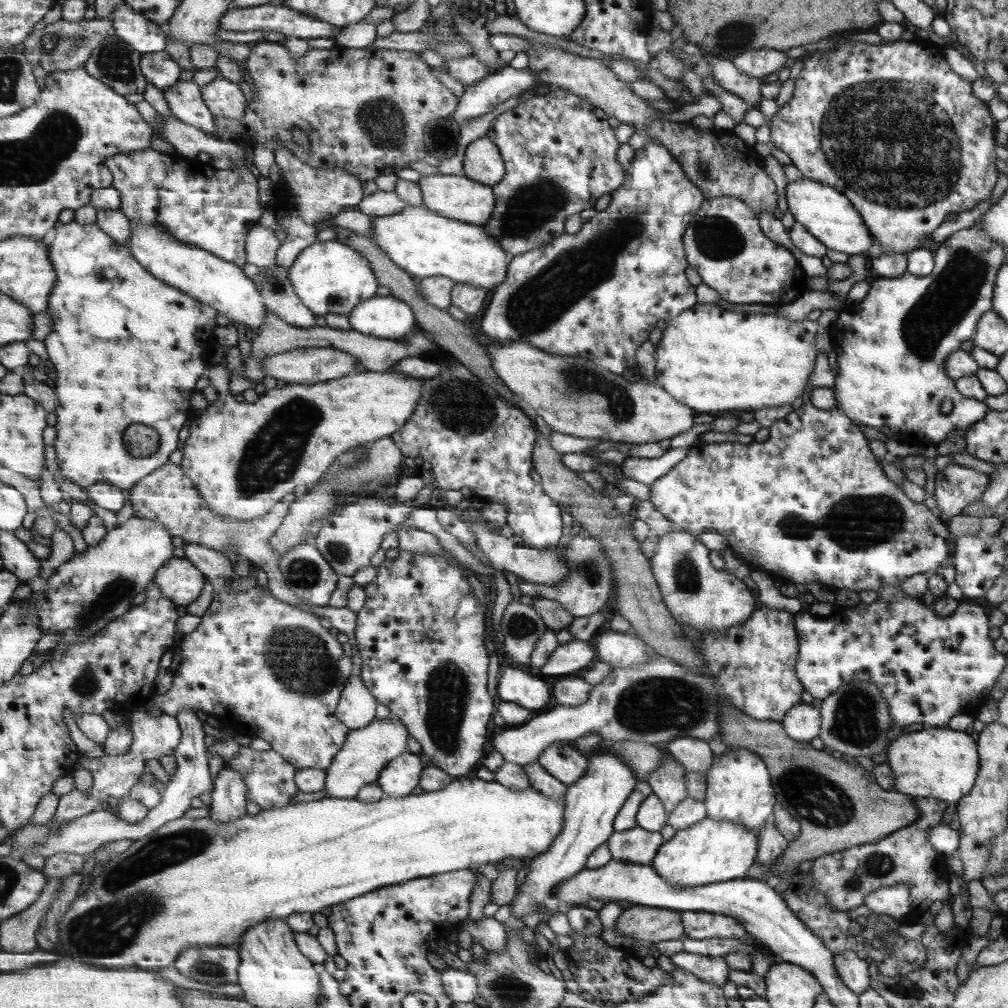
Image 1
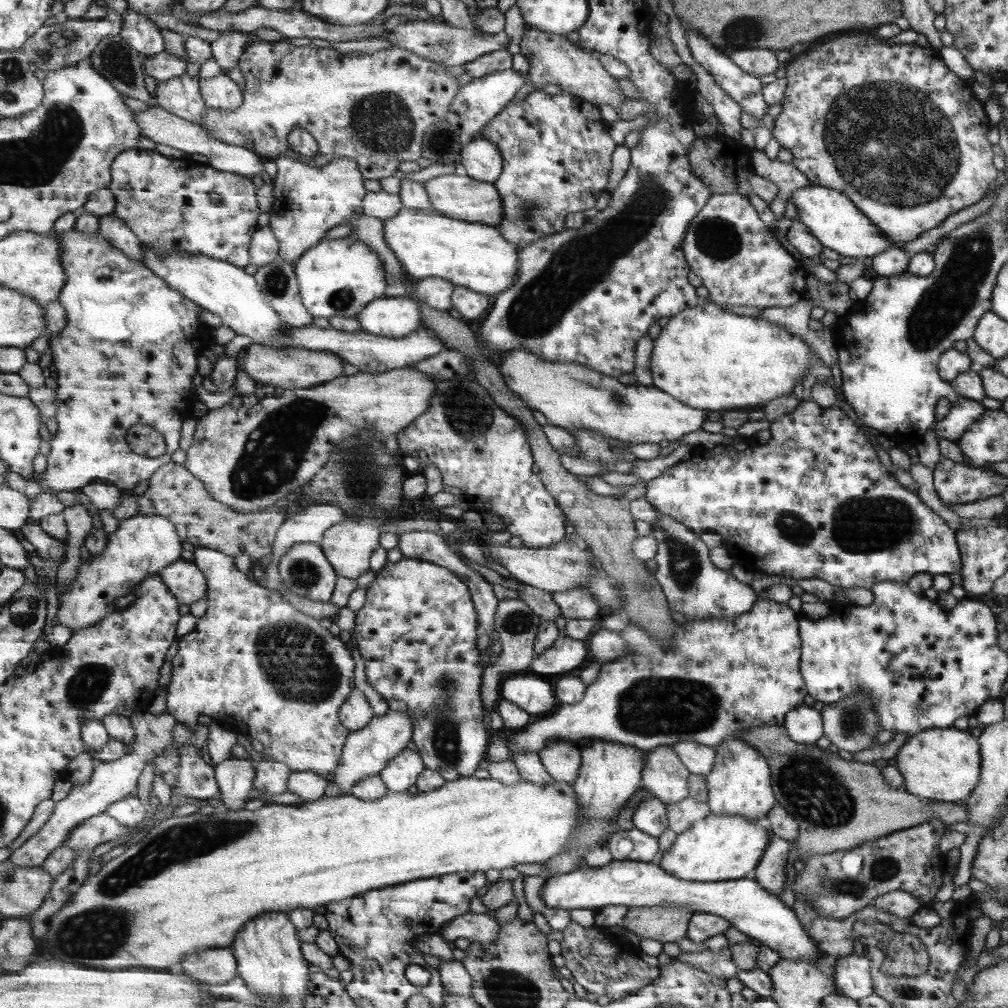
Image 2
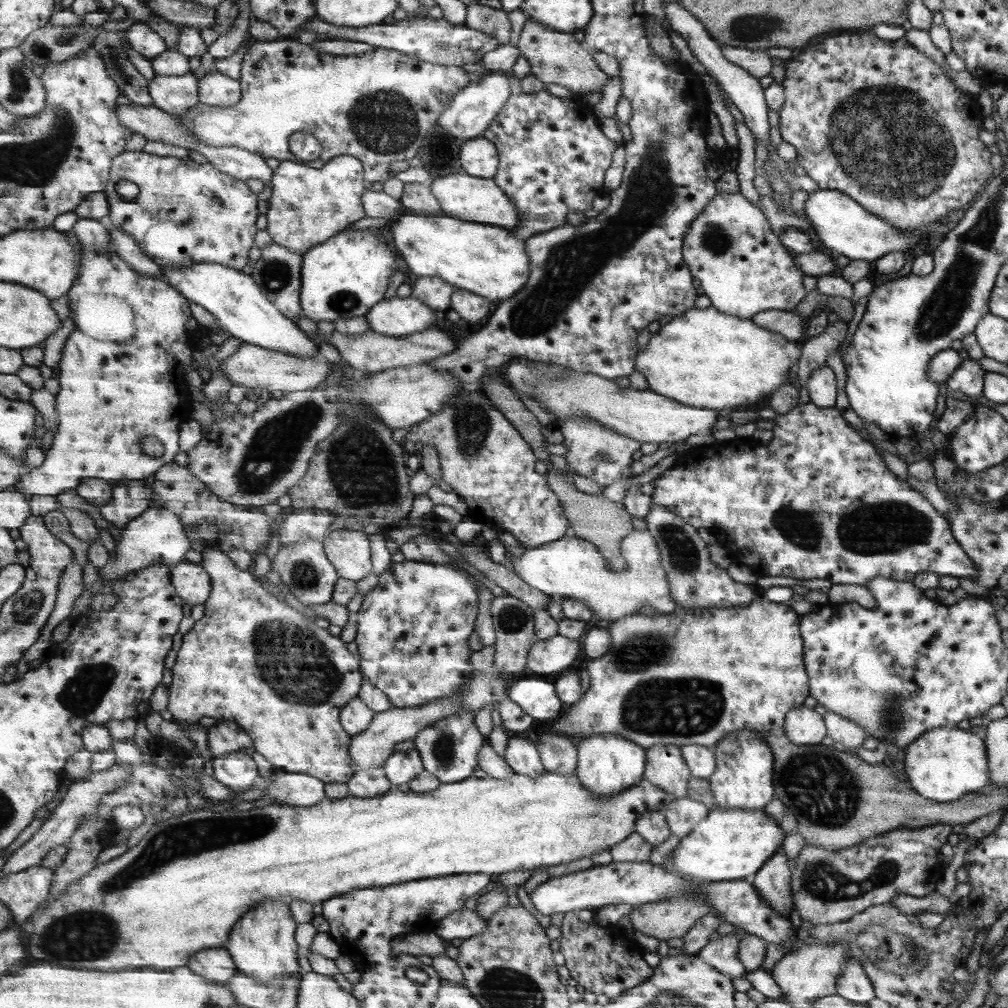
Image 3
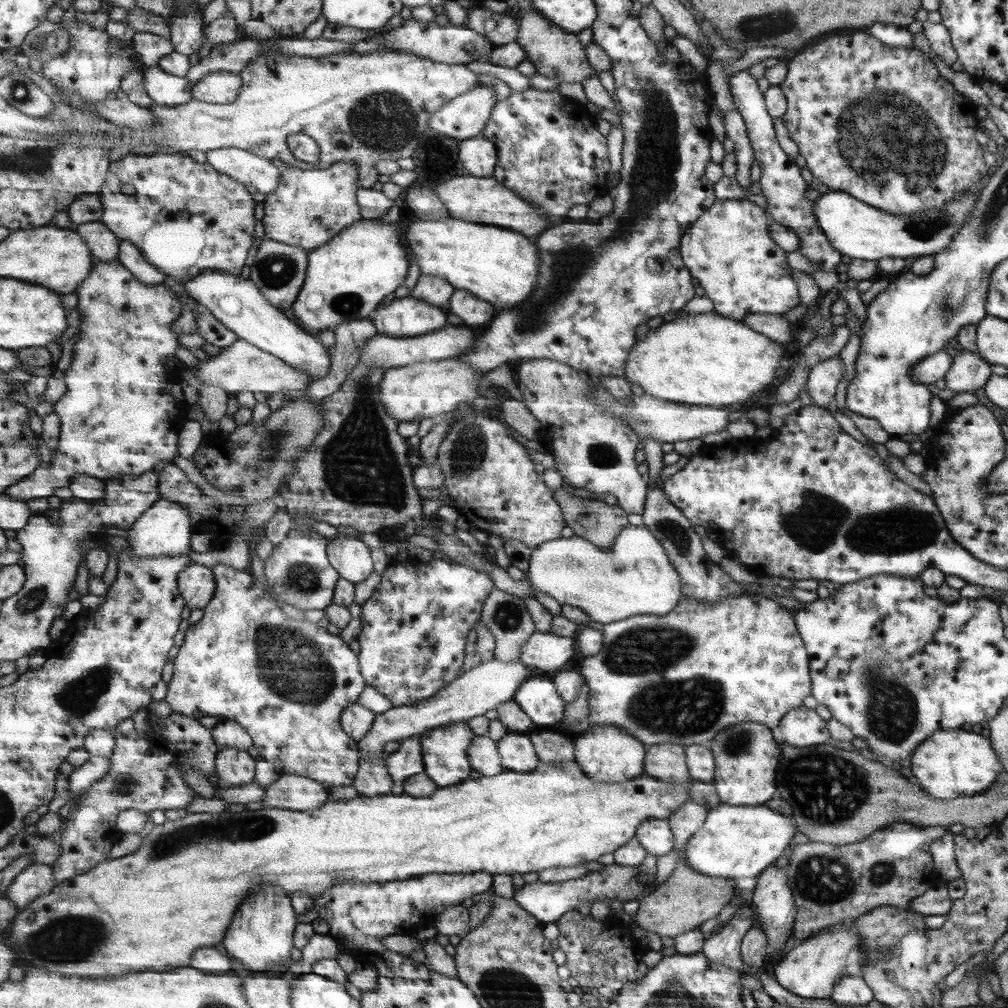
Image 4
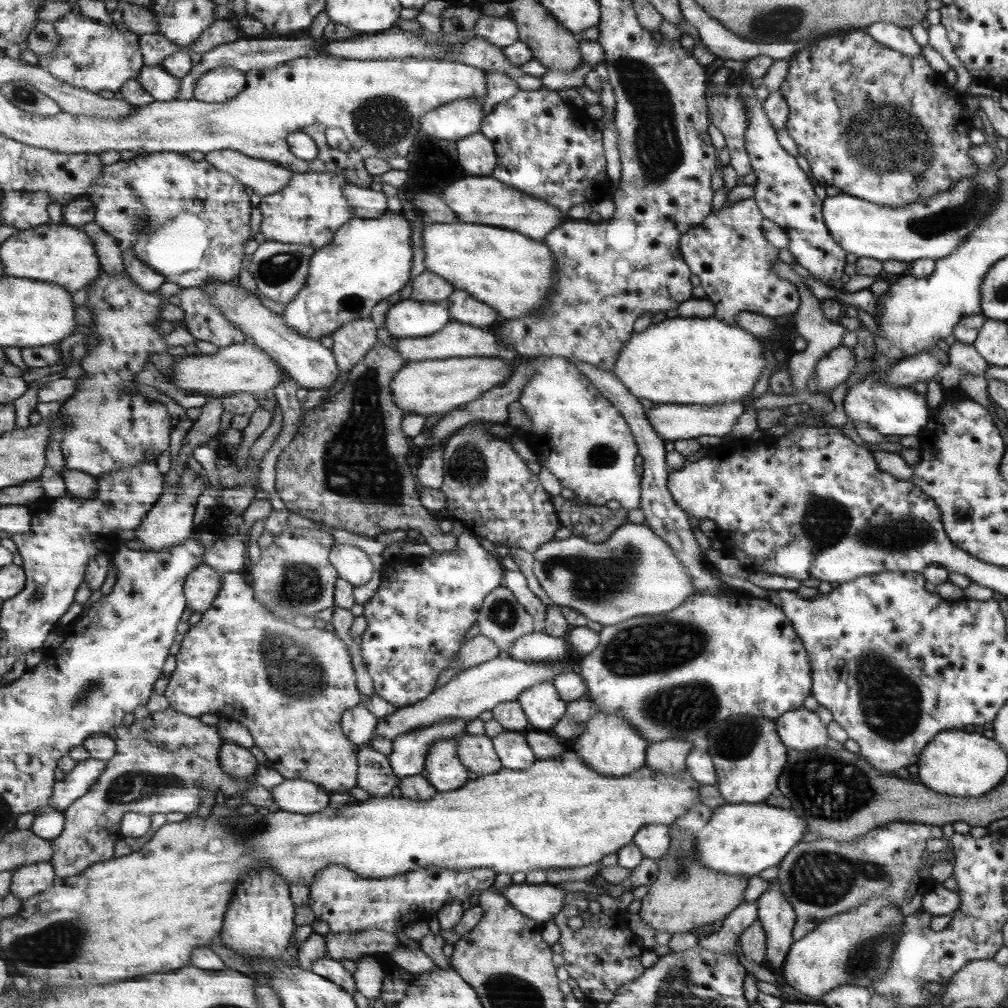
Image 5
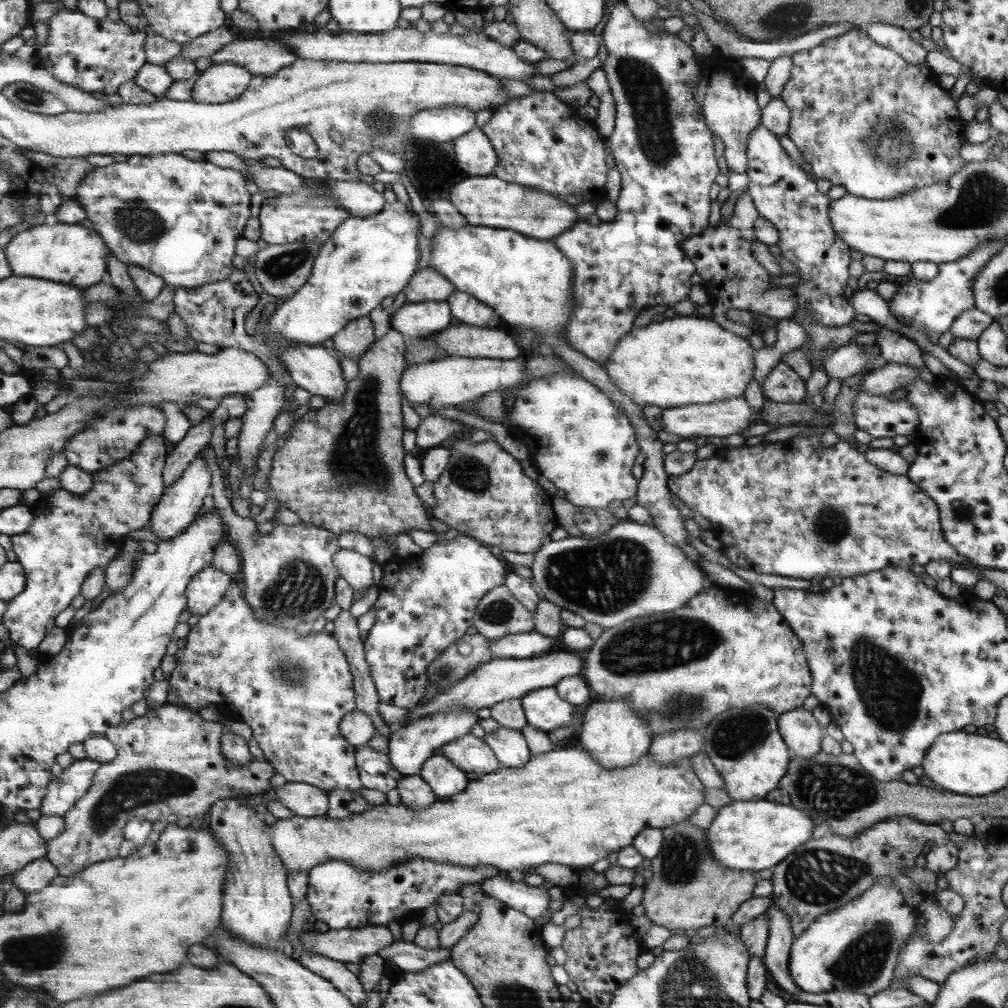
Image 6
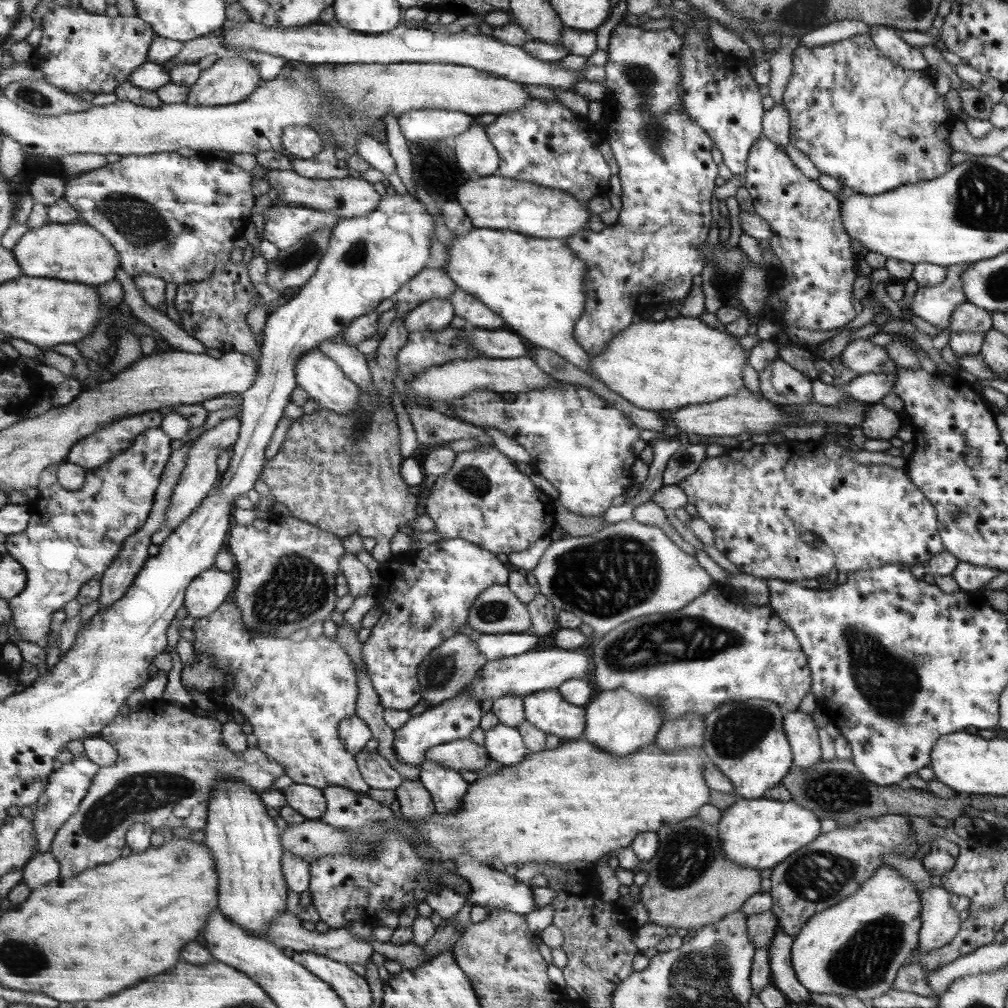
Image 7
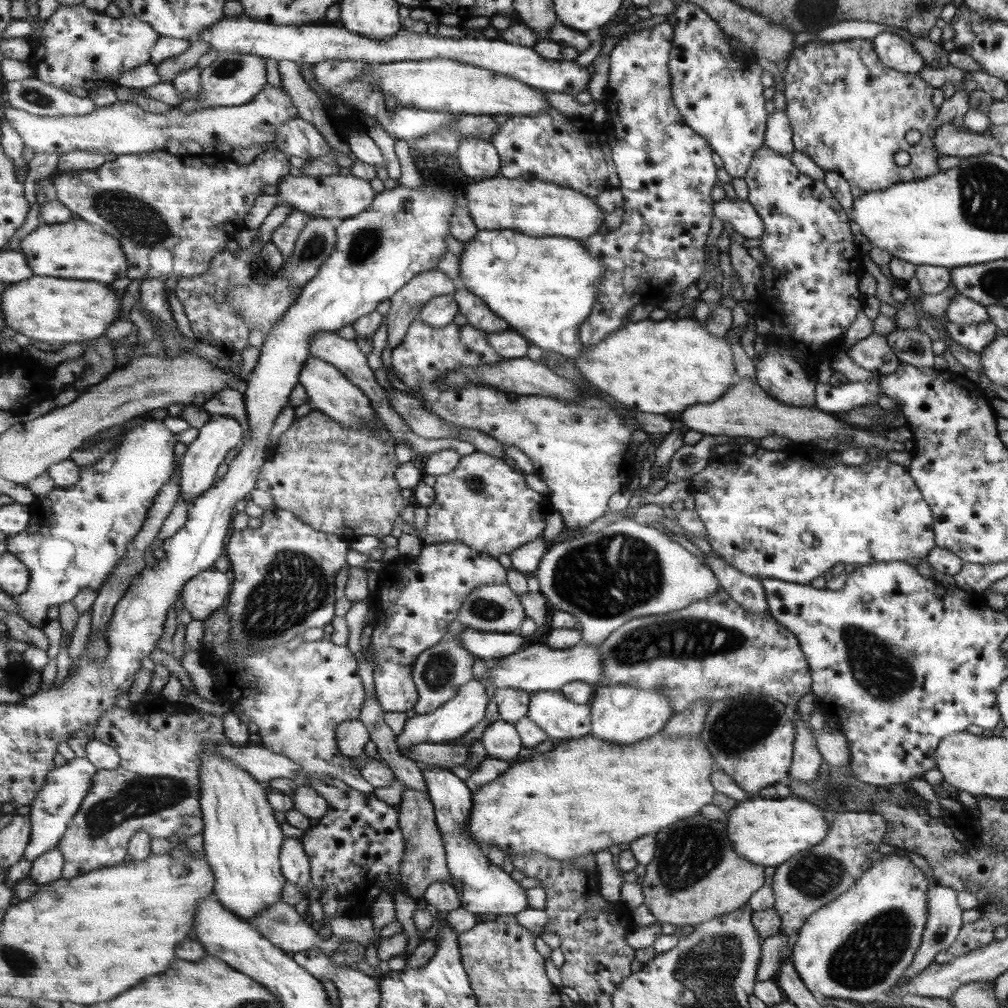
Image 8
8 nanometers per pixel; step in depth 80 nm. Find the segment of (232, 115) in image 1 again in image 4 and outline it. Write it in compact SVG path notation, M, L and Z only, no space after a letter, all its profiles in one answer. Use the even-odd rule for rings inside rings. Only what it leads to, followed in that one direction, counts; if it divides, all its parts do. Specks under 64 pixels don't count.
M215 72L194 86L193 96L197 100L211 104L233 104L243 89L242 75Z

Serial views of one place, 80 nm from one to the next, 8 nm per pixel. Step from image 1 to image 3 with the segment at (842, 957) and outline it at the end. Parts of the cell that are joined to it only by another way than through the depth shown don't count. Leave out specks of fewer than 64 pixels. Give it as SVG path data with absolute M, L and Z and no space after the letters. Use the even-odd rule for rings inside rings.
M853 957L837 978L836 994L855 1004L865 1004L874 997L872 984L862 969L862 964Z

